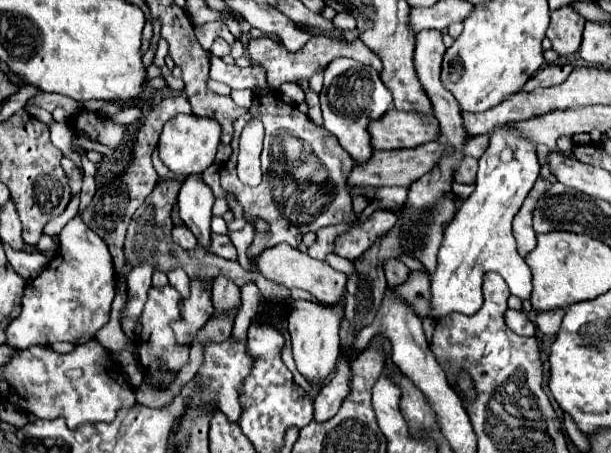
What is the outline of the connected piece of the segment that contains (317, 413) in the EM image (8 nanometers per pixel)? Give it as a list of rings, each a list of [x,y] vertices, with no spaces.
[[[340,365],[338,375],[314,399],[314,419],[318,423],[324,423],[338,413],[342,399],[348,395],[348,377],[348,365]]]

